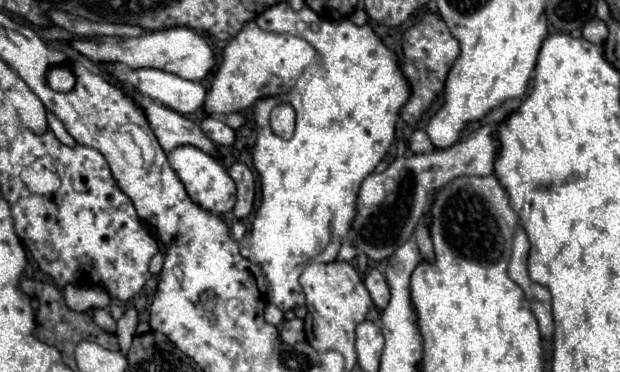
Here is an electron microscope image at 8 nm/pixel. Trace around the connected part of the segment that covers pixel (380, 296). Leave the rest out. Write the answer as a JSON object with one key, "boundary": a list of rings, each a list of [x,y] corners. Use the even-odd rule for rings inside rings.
{"boundary":[[[370,270],[368,276],[364,278],[364,284],[372,296],[372,302],[382,310],[390,300],[390,288],[388,288],[386,278],[378,270]]]}

